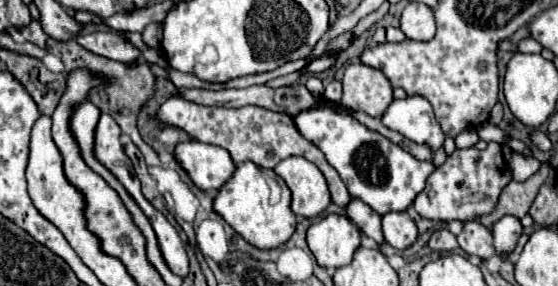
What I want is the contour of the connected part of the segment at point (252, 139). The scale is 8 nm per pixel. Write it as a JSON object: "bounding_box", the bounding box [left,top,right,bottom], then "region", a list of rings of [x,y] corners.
{"bounding_box":[155,98,351,206],"region":[[[169,98],[155,112],[155,120],[161,126],[169,124],[169,126],[185,130],[197,142],[215,144],[215,146],[225,148],[231,154],[231,160],[235,164],[251,160],[261,168],[275,168],[281,160],[289,158],[289,156],[307,158],[309,162],[313,162],[323,172],[323,176],[327,180],[327,186],[329,186],[331,202],[335,202],[337,206],[345,206],[351,198],[343,180],[339,178],[337,170],[325,160],[325,154],[315,144],[311,144],[309,140],[305,140],[299,134],[293,118],[289,114],[271,112],[271,110],[265,110],[265,108],[259,108],[259,106],[219,108],[219,106],[199,106],[195,102],[187,102],[187,100],[181,100],[181,98]]]}

